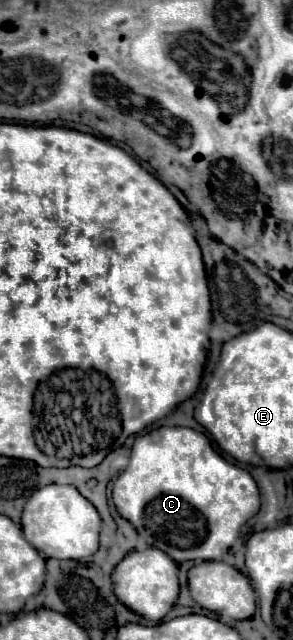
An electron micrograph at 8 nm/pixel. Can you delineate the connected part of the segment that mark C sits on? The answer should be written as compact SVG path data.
M163 426L149 434L137 436L129 466L113 484L113 504L135 530L175 562L183 560L221 560L233 546L241 526L259 512L259 490L251 474L219 456L205 434L181 426Z

